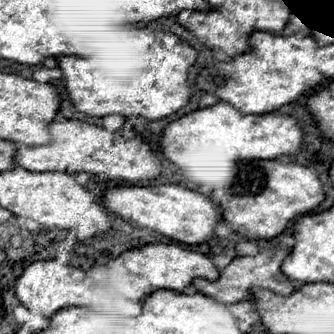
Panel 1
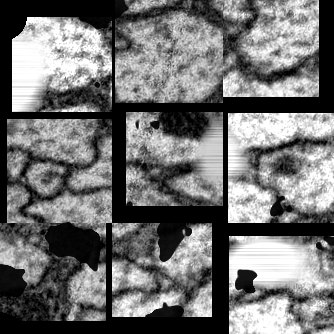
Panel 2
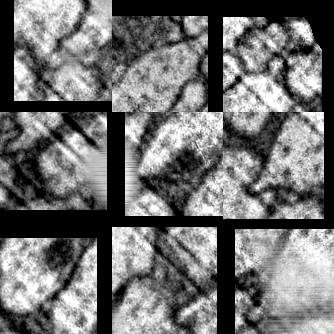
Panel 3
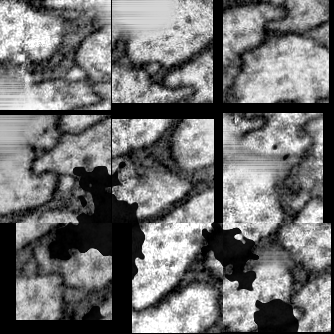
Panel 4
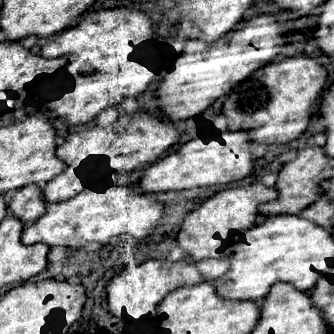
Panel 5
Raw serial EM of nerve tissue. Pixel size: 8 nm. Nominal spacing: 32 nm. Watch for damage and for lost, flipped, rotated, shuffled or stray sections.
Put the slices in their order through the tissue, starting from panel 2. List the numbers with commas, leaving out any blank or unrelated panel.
2, 3, 4, 5, 1

